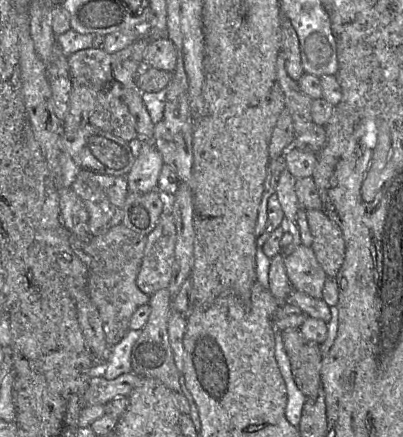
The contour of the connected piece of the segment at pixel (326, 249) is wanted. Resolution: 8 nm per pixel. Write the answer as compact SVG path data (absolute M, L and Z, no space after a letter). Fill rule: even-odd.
M306 210L313 236L312 250L324 272L336 277L345 259L346 245L340 227L322 210Z

